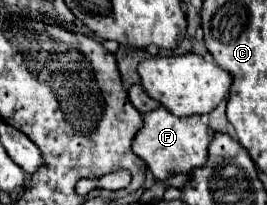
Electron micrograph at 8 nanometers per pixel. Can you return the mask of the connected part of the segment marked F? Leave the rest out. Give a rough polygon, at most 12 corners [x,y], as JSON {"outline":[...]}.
{"outline":[[144,115],[132,151],[156,179],[208,159],[200,115]]}

